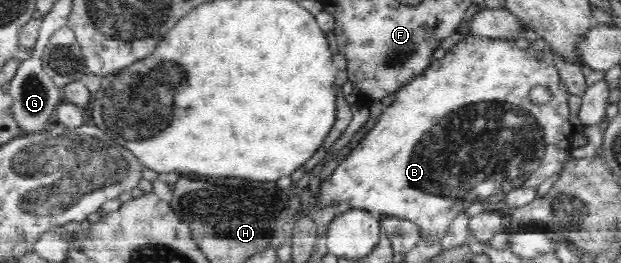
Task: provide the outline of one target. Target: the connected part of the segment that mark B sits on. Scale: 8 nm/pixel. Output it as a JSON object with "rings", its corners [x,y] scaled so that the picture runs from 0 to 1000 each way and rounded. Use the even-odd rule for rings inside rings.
{"rings":[[[770,133],[744,141],[721,194],[712,198],[710,221],[702,217],[694,251],[688,255],[688,266],[683,266],[671,285],[671,297],[665,297],[662,312],[638,350],[633,392],[617,418],[604,475],[576,540],[573,563],[567,563],[562,589],[549,612],[549,624],[522,677],[509,745],[507,795],[523,791],[530,776],[548,776],[551,802],[580,791],[594,806],[610,806],[612,817],[622,814],[623,821],[654,829],[671,852],[680,905],[710,913],[723,875],[726,837],[746,810],[746,798],[750,798],[757,772],[776,768],[778,760],[786,760],[791,772],[804,768],[826,719],[836,711],[865,715],[873,696],[886,696],[897,673],[907,646],[910,620],[919,605],[919,525],[926,494],[919,456],[916,456],[915,376],[918,365],[916,338],[903,304],[900,266],[895,262],[892,198],[874,144],[865,144],[858,163],[852,163],[844,137],[836,137],[836,144],[784,144]],[[862,327],[876,327],[887,350],[887,380],[881,395],[866,403],[855,384],[852,350]]]}

